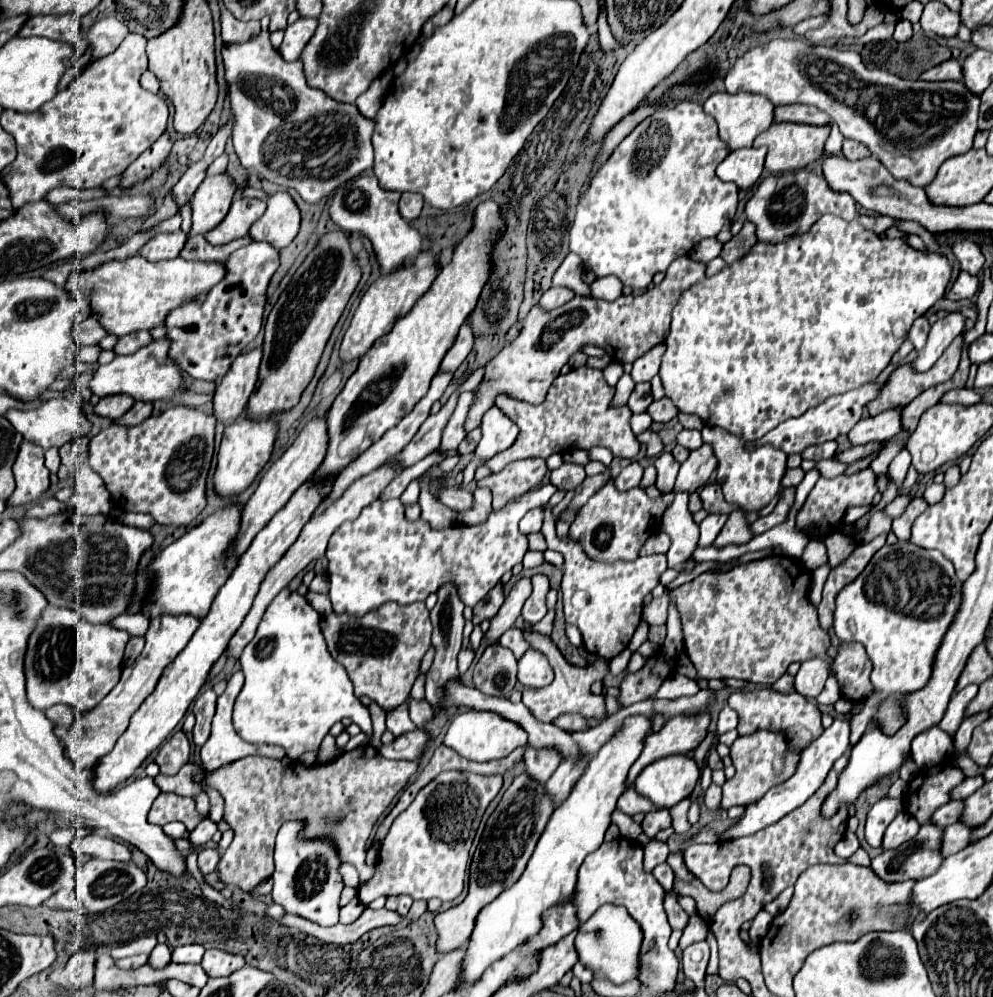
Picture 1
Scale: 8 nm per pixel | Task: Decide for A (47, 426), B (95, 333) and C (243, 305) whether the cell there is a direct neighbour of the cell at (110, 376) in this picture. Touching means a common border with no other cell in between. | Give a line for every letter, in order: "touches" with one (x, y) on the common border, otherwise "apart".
A: apart
B: apart
C: touches (170, 359)

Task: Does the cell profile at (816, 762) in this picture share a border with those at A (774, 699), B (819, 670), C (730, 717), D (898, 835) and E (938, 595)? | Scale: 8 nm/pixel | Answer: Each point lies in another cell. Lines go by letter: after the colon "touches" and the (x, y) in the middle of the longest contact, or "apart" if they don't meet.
A: touches (813, 740)
B: apart
C: apart
D: apart
E: touches (849, 732)

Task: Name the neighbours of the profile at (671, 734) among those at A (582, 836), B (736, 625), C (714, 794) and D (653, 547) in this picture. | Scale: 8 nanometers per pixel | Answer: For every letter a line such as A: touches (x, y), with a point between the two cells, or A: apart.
A: touches (636, 759)
B: apart
C: apart
D: apart

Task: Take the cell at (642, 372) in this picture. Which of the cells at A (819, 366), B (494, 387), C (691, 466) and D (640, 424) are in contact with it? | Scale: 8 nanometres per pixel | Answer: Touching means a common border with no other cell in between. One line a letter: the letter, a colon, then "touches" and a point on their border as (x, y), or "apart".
A: touches (661, 358)
B: touches (648, 350)
C: apart
D: apart

